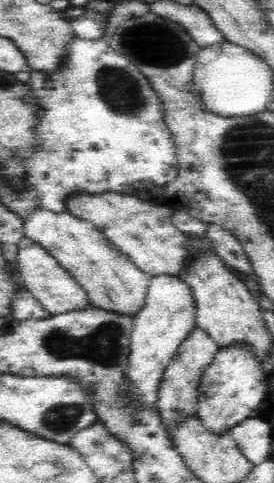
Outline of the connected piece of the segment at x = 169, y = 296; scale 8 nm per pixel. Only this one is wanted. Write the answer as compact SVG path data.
M164 272L149 279L146 305L134 321L132 333L132 353L130 353L129 375L133 379L134 390L142 397L137 405L148 402L155 409L157 383L162 379L163 371L170 365L172 358L184 341L188 341L198 329L198 298L192 284L182 276Z

